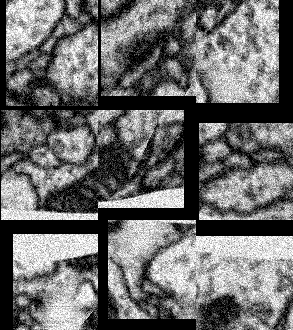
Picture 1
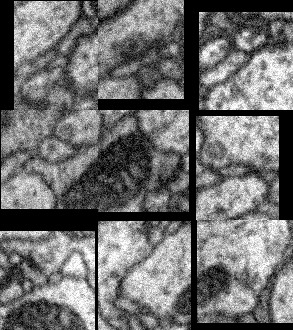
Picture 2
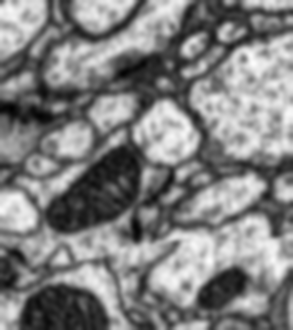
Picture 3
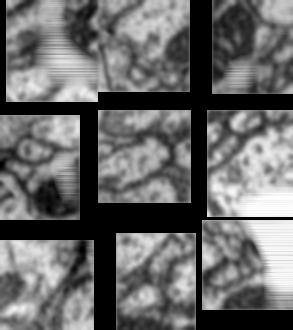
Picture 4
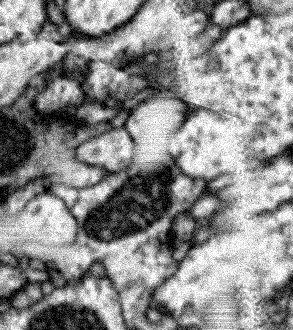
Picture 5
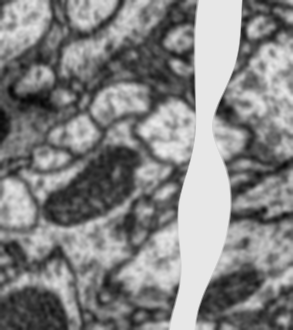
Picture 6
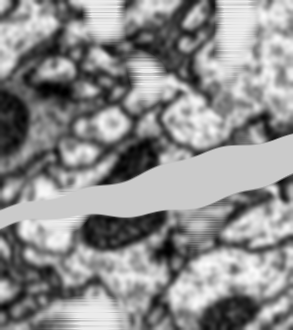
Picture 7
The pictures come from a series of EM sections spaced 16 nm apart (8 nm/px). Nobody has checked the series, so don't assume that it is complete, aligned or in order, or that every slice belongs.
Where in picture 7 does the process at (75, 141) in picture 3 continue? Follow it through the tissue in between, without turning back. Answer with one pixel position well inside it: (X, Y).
(110, 126)

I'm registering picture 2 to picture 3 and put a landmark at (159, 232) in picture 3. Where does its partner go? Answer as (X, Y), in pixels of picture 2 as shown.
(170, 229)

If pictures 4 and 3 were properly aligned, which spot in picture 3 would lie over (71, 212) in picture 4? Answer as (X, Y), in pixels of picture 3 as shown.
(84, 227)

